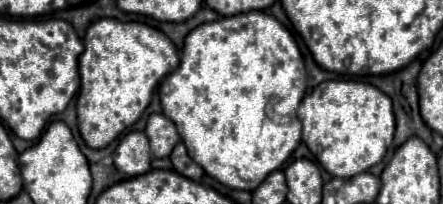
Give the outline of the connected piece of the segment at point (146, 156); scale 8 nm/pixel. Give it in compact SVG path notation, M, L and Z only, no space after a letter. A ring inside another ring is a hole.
M130 131L120 139L114 151L114 165L130 177L142 175L150 169L150 147L142 131Z

